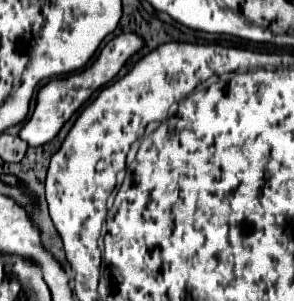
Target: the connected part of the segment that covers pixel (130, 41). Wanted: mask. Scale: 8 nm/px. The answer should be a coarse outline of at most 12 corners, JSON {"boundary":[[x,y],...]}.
{"boundary":[[112,38],[82,72],[38,90],[20,128],[28,146],[50,142],[66,120],[142,48]]}

